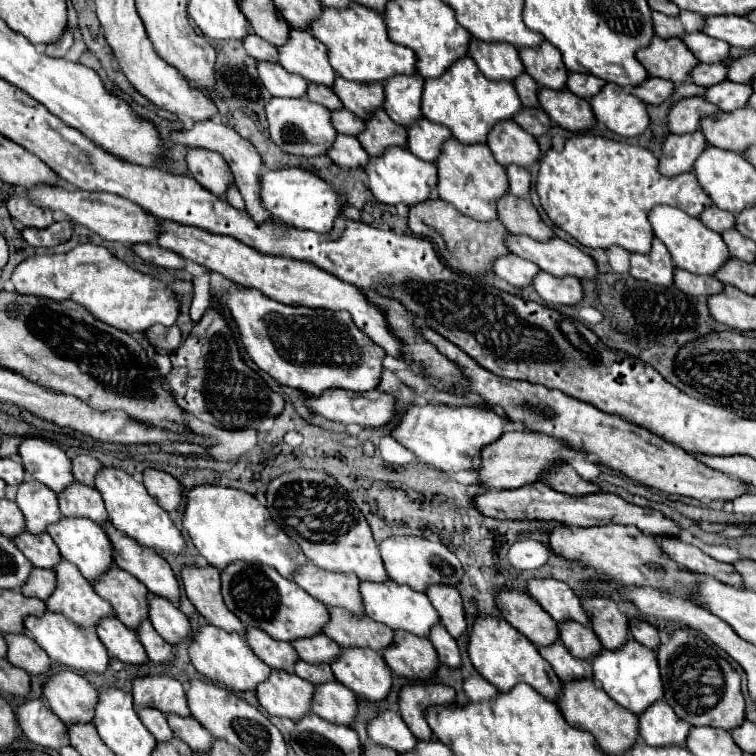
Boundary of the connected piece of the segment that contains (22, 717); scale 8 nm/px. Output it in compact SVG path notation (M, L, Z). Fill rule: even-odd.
M26 700L16 708L16 722L20 730L34 744L60 750L68 746L68 728L42 700Z

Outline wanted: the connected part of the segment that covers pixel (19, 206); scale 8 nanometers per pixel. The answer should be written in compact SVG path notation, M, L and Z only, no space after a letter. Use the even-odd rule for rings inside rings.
M14 194L8 202L8 212L10 216L20 224L20 226L32 226L32 228L48 228L52 220L52 210L36 208L24 194Z

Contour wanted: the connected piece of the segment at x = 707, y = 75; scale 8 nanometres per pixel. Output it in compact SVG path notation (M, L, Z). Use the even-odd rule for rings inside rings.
M696 64L690 70L690 80L704 88L708 88L712 84L720 84L722 80L726 80L724 64Z

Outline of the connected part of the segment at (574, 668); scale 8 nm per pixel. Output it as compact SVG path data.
M554 642L550 646L538 646L538 652L544 660L550 662L556 676L560 680L574 680L574 678L592 678L592 666L588 660L574 658L562 642Z

